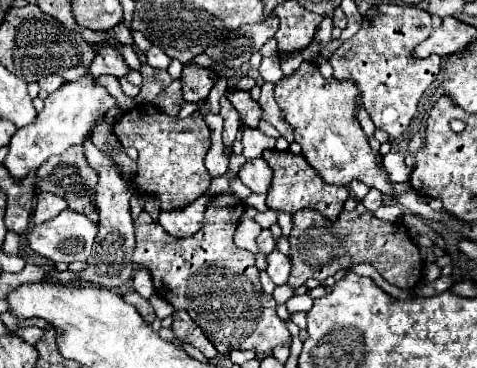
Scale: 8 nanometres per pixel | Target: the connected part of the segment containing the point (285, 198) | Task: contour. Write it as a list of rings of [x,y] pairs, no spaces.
[[[264,150],[262,158],[268,162],[268,166],[274,170],[274,178],[272,178],[272,184],[268,188],[268,194],[266,194],[266,206],[270,210],[276,210],[276,212],[288,212],[288,214],[296,214],[298,210],[302,208],[312,208],[312,210],[318,210],[322,212],[326,218],[330,220],[336,220],[338,214],[342,212],[344,208],[344,202],[348,198],[348,188],[344,186],[332,186],[332,184],[326,184],[318,172],[306,162],[306,158],[302,154],[290,154],[288,150],[286,152],[278,152],[278,150]]]

